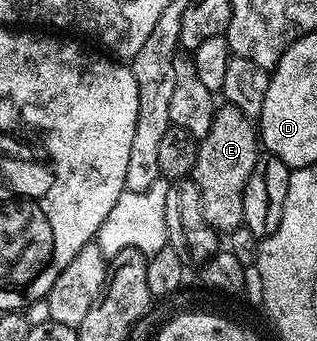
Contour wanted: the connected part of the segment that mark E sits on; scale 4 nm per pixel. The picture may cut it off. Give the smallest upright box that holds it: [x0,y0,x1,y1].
[192,104,260,235]

